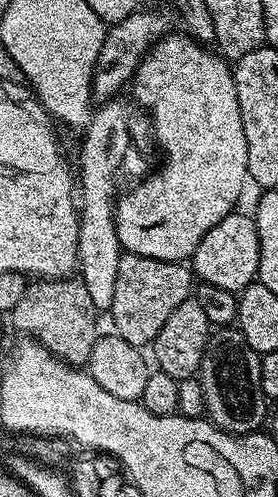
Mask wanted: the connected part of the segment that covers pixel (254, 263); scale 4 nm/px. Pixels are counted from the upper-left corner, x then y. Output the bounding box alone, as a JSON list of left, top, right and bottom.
[189,211,261,293]

